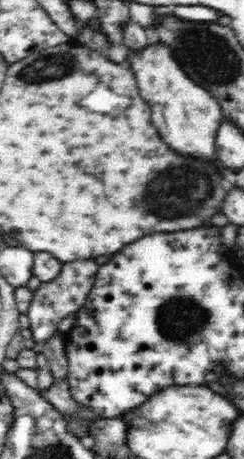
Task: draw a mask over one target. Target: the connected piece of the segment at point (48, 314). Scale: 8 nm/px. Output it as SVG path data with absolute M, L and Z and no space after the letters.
M77 260L77 262L63 263L61 272L51 282L41 282L38 289L33 292L31 304L29 304L28 319L30 322L29 333L35 343L41 344L54 335L57 325L63 318L77 312L83 302L87 300L87 294L95 282L99 265L94 260Z

